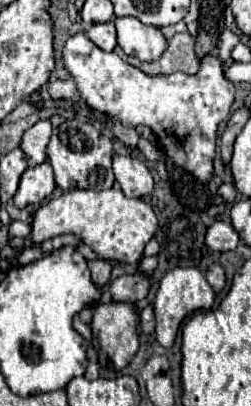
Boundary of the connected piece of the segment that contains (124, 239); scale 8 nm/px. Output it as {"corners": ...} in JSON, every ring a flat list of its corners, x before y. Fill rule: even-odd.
{"corners":[[118,186,100,192,74,188,36,210,32,220,32,240,38,244,60,234,78,234,84,244,98,254,98,258,136,264,142,258,148,240,154,238,156,228,158,218,154,208,142,198,126,198]]}

